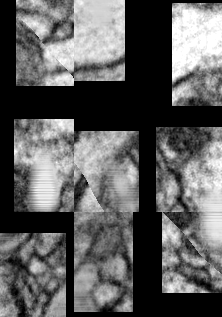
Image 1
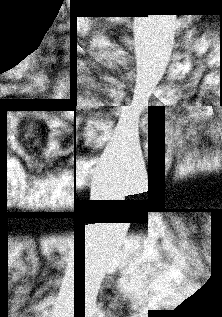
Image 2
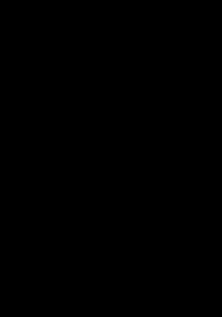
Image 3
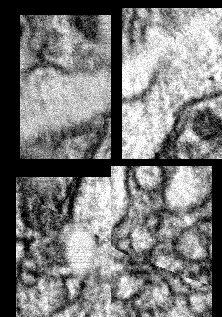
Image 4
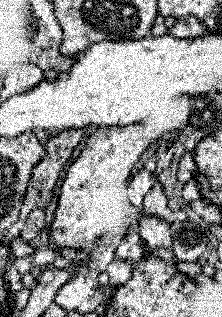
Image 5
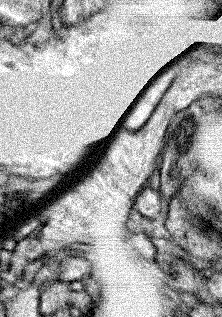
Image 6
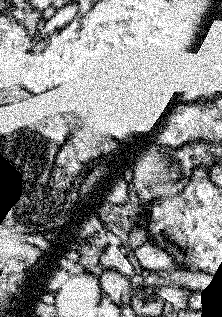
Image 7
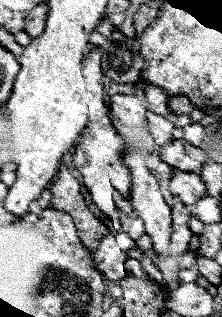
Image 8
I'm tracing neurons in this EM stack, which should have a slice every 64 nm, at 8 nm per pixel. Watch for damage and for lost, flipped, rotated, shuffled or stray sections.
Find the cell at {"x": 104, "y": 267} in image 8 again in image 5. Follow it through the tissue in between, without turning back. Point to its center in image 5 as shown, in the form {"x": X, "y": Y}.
{"x": 32, "y": 228}

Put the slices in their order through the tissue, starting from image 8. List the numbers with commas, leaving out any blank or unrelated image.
8, 1, 5, 7, 6, 2, 4

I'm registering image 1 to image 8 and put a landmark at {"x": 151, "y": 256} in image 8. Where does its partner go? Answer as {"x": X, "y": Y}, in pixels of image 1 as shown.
{"x": 40, "y": 299}

